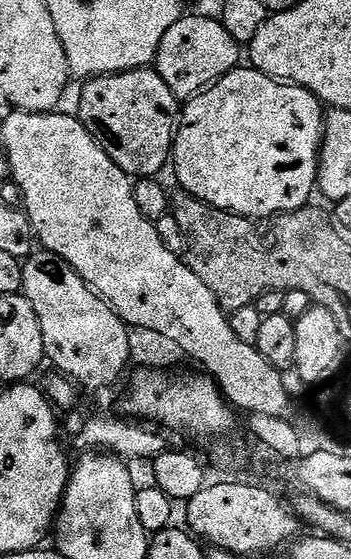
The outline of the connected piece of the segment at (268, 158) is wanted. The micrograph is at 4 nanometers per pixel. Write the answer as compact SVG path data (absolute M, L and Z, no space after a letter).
M251 68L231 70L226 76L222 76L217 82L212 83L207 90L201 90L199 94L195 94L193 98L187 99L183 103L178 115L176 141L172 144L170 159L171 169L176 169L176 178L180 181L179 189L183 193L192 195L199 202L204 202L207 206L213 206L219 210L226 210L229 214L237 214L253 220L271 218L274 214L288 214L292 210L303 210L313 201L312 190L314 194L317 189L316 173L320 167L320 141L324 139L325 117L326 110L320 99L306 88L271 78L269 74L264 74L260 70Z

